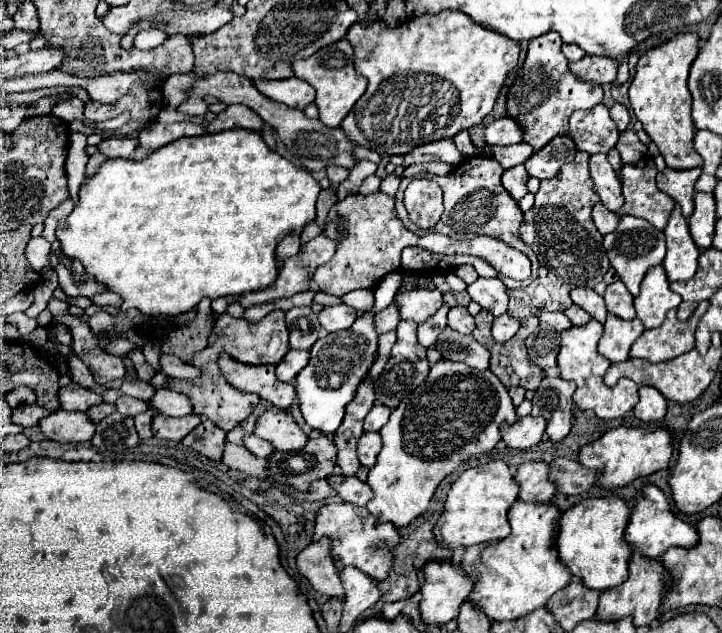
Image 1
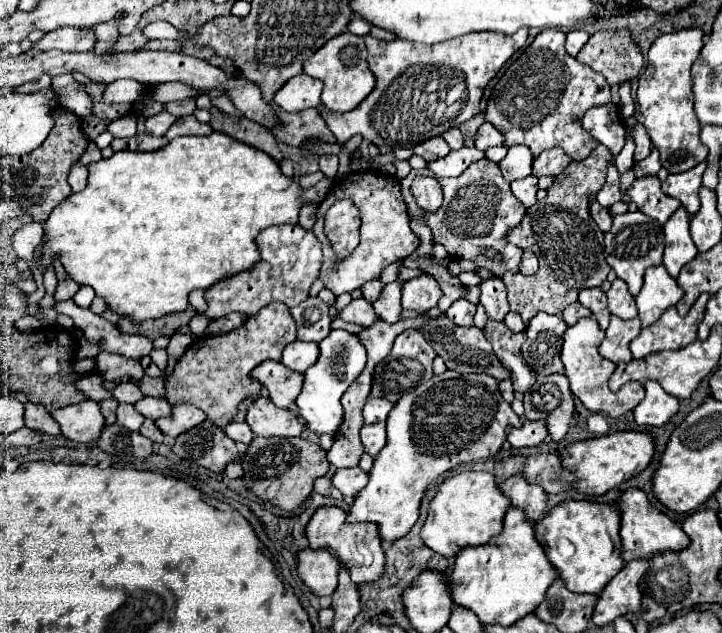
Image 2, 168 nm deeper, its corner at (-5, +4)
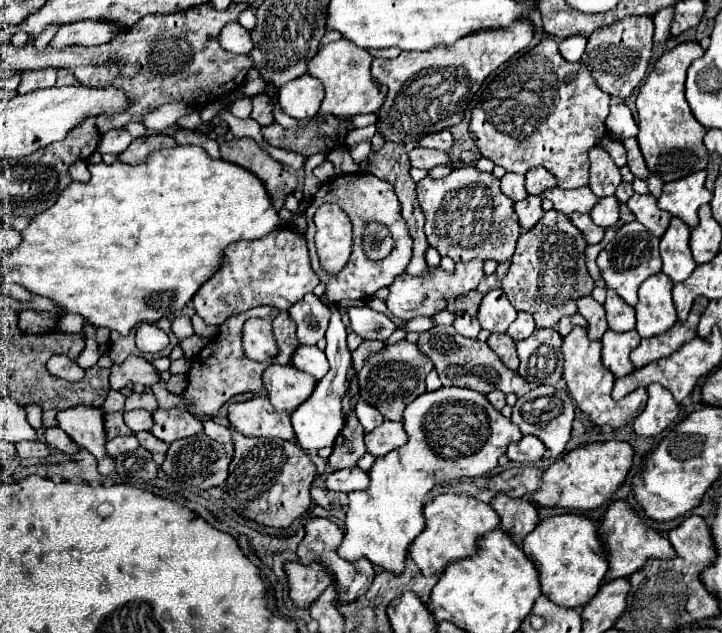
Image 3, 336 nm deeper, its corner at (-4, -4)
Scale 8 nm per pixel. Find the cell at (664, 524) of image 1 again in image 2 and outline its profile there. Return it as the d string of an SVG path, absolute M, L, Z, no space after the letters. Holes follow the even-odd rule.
M628 488L620 498L620 514L622 514L622 558L624 562L630 562L634 558L646 558L652 560L656 554L662 554L666 550L682 550L684 546L690 546L688 534L684 534L682 526L678 526L674 520L670 520L664 512L660 512L642 492L640 488Z

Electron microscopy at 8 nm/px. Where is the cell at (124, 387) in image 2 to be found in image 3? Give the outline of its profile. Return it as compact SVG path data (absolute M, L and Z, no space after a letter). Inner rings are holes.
M133 392L125 402L125 410L135 410L135 408L143 408L149 412L157 410L157 400L155 400L153 392L143 392L143 394Z

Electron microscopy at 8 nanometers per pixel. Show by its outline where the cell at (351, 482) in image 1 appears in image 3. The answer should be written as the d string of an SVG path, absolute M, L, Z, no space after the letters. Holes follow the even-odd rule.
M347 468L347 470L335 470L327 476L327 488L335 492L353 492L353 490L365 490L369 486L369 474L361 468Z

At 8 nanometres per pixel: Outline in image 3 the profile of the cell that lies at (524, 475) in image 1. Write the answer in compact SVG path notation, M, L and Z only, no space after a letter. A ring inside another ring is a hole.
M497 494L491 500L491 506L501 518L501 530L511 534L517 546L539 522L537 510L525 500L511 500L505 494Z

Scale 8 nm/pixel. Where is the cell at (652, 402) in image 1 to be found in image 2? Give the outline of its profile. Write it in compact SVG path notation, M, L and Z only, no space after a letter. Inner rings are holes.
M646 382L646 396L634 408L634 420L640 426L662 426L678 412L678 398L664 394L658 382Z

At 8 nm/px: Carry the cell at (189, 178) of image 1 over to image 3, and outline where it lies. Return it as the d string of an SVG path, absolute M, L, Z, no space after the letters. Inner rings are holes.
M175 146L169 150L159 150L151 156L147 156L145 162L135 164L135 166L125 164L125 162L91 164L89 172L91 172L89 182L71 182L67 186L67 190L63 190L63 196L57 198L55 206L43 210L43 214L37 214L37 218L31 218L29 226L25 230L21 230L21 244L11 252L1 254L1 266L5 268L9 282L21 284L31 294L49 298L51 302L57 304L57 308L61 308L63 314L81 314L95 328L103 326L109 330L117 330L123 336L127 336L135 324L157 322L159 318L181 310L193 298L193 294L199 290L199 286L203 282L207 282L211 278L211 274L215 274L219 270L223 250L231 242L263 238L265 234L269 234L271 230L275 230L283 224L279 214L271 206L271 198L267 198L267 190L263 190L263 182L259 182L259 178L255 178L251 172L247 172L241 166L235 166L231 162L207 158L205 150L201 150L199 146Z

